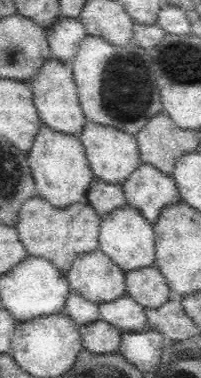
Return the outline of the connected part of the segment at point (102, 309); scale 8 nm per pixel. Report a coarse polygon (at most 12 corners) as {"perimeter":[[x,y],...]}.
{"perimeter":[[131,296],[97,304],[101,320],[122,331],[147,326],[145,308]]}

